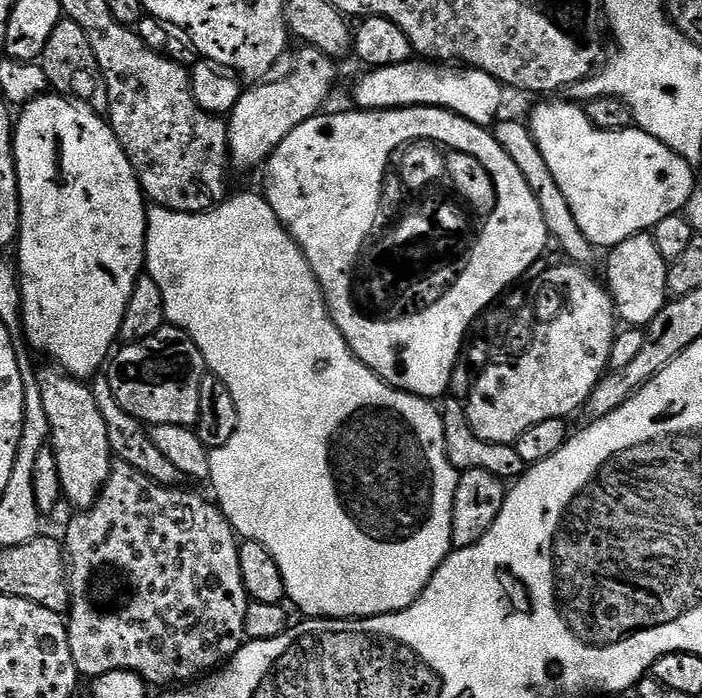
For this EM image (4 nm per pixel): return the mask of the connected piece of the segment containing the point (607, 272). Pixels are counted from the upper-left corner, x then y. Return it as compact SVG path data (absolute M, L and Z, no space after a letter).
M641 234L626 238L626 242L615 244L607 253L608 265L604 268L603 279L616 315L625 325L643 329L664 309L670 297L668 295L668 265L658 254L654 238L650 234Z

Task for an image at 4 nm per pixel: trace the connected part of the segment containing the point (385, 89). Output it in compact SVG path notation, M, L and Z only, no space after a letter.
M413 58L398 66L374 68L365 73L352 92L355 107L365 112L384 112L388 108L445 108L455 116L488 126L501 115L500 107L506 95L500 81L482 70L429 62L423 58Z

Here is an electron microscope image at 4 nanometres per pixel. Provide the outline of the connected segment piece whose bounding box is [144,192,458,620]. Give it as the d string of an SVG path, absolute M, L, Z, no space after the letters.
M252 192L235 196L208 212L175 212L149 207L144 247L146 275L154 278L154 282L158 282L158 290L162 290L165 321L171 327L187 332L198 350L202 350L207 371L228 387L238 410L234 438L230 438L226 446L211 449L210 452L210 485L216 491L215 503L231 522L237 537L253 540L270 550L274 562L278 562L278 570L282 570L287 599L292 599L305 612L305 617L364 620L367 616L385 616L406 610L422 594L448 553L453 551L452 507L458 472L446 454L441 409L431 400L390 387L353 354L346 338L342 338L332 320L310 262L304 257L296 239L284 229L284 223L274 214L270 202L263 195L256 193L255 196Z

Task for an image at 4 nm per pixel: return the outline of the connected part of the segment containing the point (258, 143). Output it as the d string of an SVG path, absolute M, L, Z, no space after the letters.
M304 46L301 49L301 52L293 51L279 65L278 72L284 76L277 80L265 79L249 87L252 88L249 92L248 89L241 91L238 102L227 117L228 150L233 165L241 164L244 168L251 164L263 165L286 138L286 134L290 134L290 130L323 109L320 107L327 102L332 83L336 80L337 61L317 48Z

